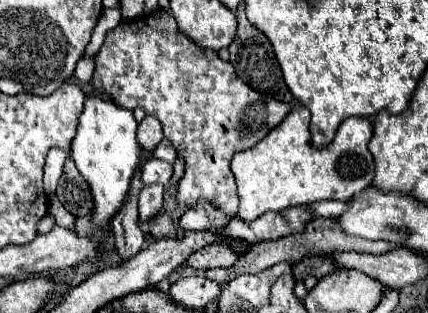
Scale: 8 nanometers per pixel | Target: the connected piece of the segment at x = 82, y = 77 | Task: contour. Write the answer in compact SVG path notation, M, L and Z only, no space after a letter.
M81 57L77 67L75 67L75 77L81 83L87 83L87 81L91 81L93 71L95 71L95 59L93 57Z

